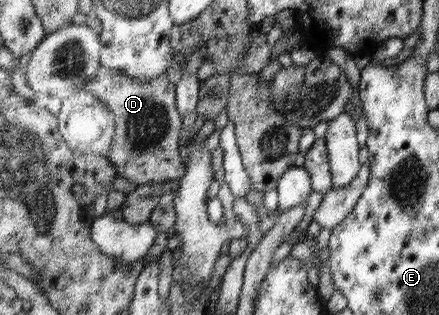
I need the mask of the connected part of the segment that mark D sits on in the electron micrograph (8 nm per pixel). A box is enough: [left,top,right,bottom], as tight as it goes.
[83,65,184,186]

